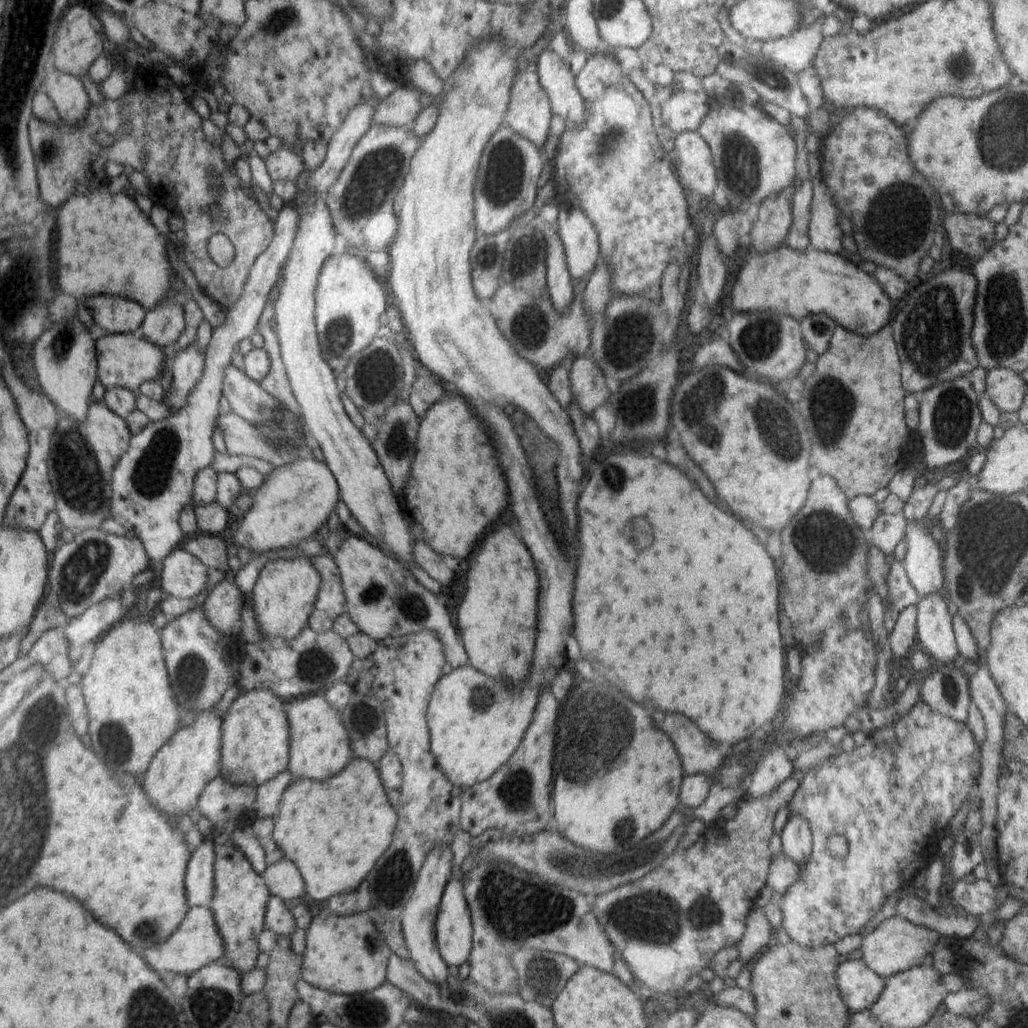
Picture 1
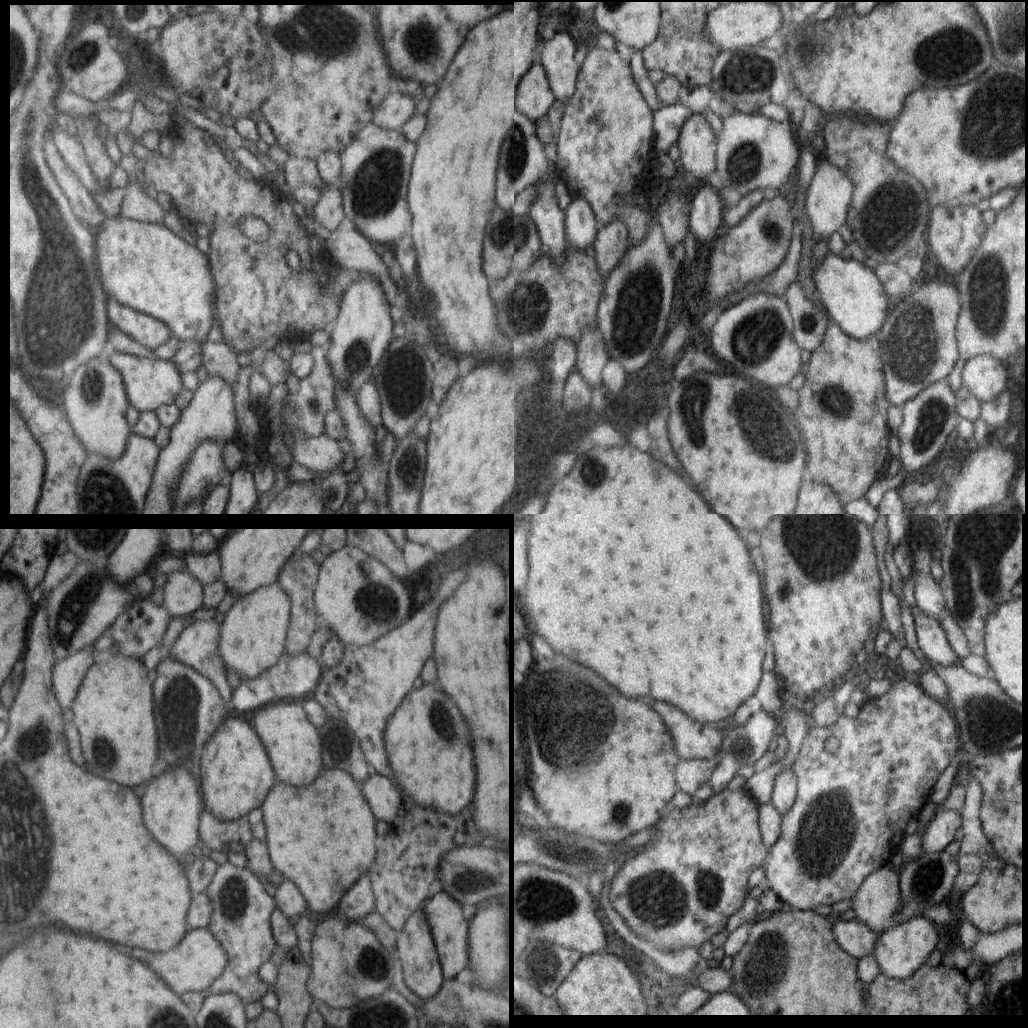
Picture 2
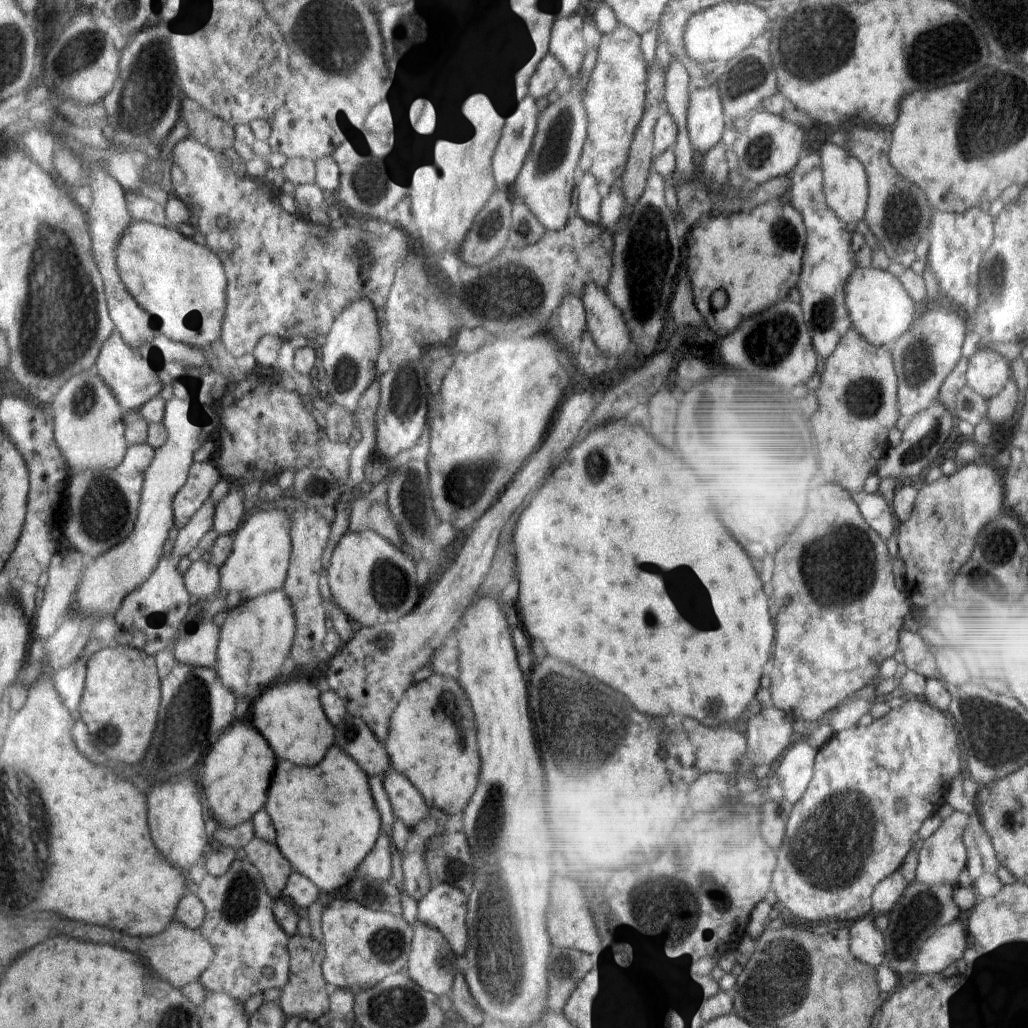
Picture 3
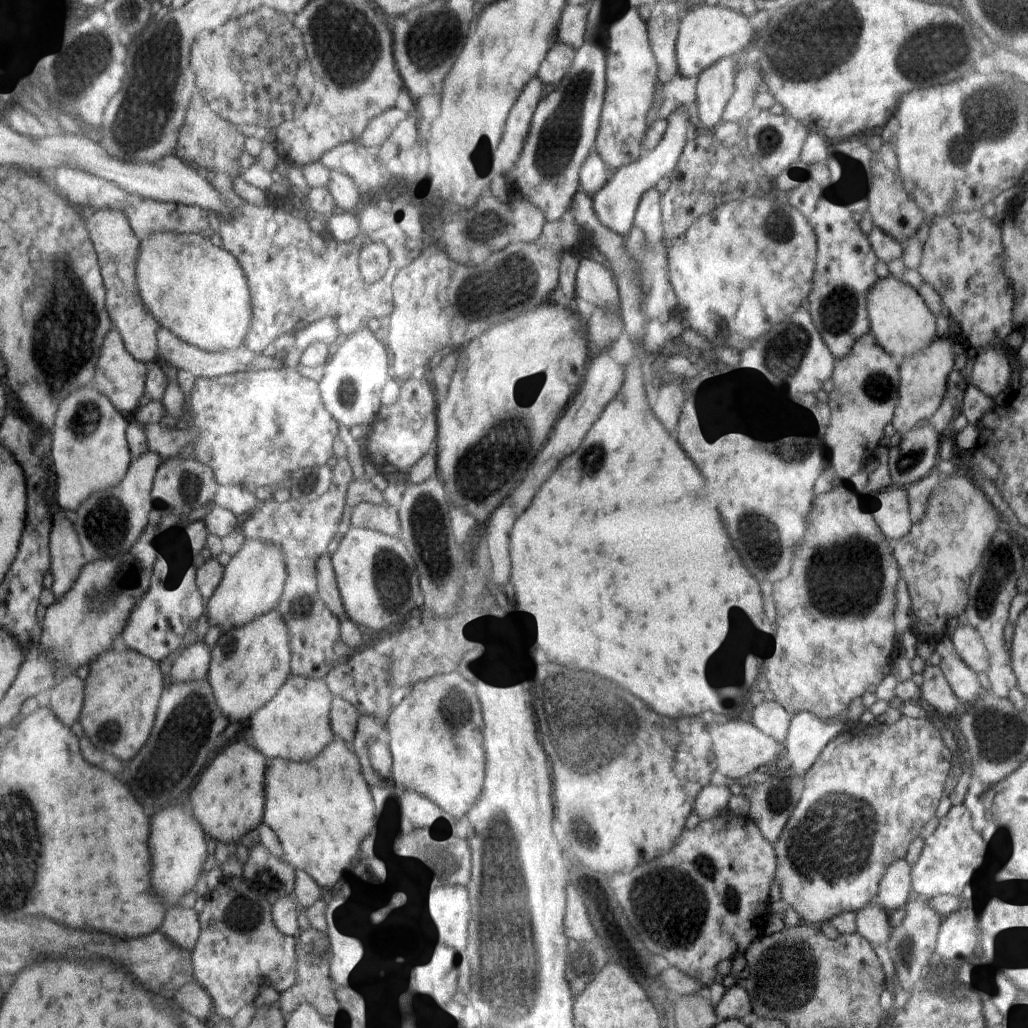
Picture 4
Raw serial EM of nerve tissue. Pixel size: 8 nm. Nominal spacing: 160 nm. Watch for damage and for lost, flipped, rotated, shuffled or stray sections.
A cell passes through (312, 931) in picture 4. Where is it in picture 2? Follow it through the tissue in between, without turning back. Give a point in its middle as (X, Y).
(295, 1002)

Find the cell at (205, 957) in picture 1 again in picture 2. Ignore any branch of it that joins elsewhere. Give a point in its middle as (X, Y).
(195, 966)

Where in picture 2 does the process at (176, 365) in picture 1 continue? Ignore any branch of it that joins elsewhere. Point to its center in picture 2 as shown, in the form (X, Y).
(209, 417)

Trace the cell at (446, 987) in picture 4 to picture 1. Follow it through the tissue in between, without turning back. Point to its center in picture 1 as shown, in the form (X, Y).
(419, 919)

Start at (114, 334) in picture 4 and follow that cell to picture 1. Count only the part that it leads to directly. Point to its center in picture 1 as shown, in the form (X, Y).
(125, 362)

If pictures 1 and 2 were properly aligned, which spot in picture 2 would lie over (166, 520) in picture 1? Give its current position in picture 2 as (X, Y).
(161, 541)

